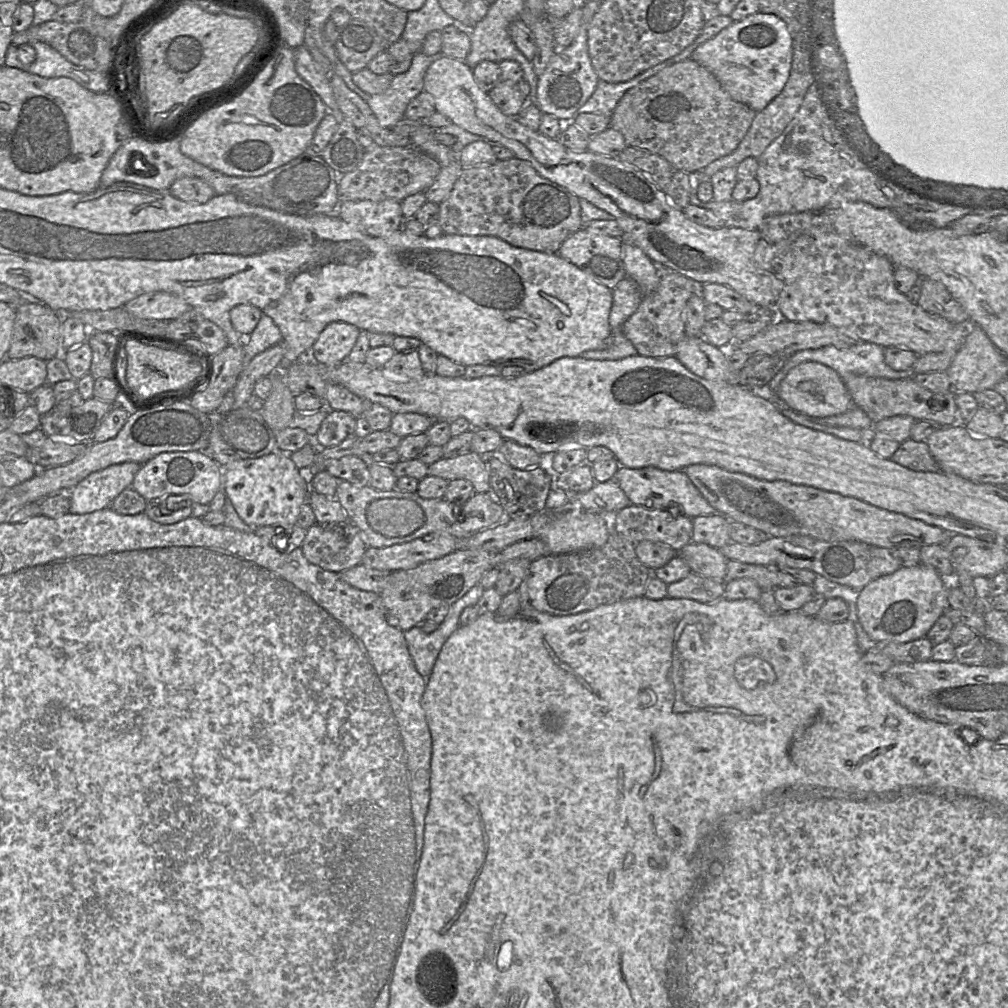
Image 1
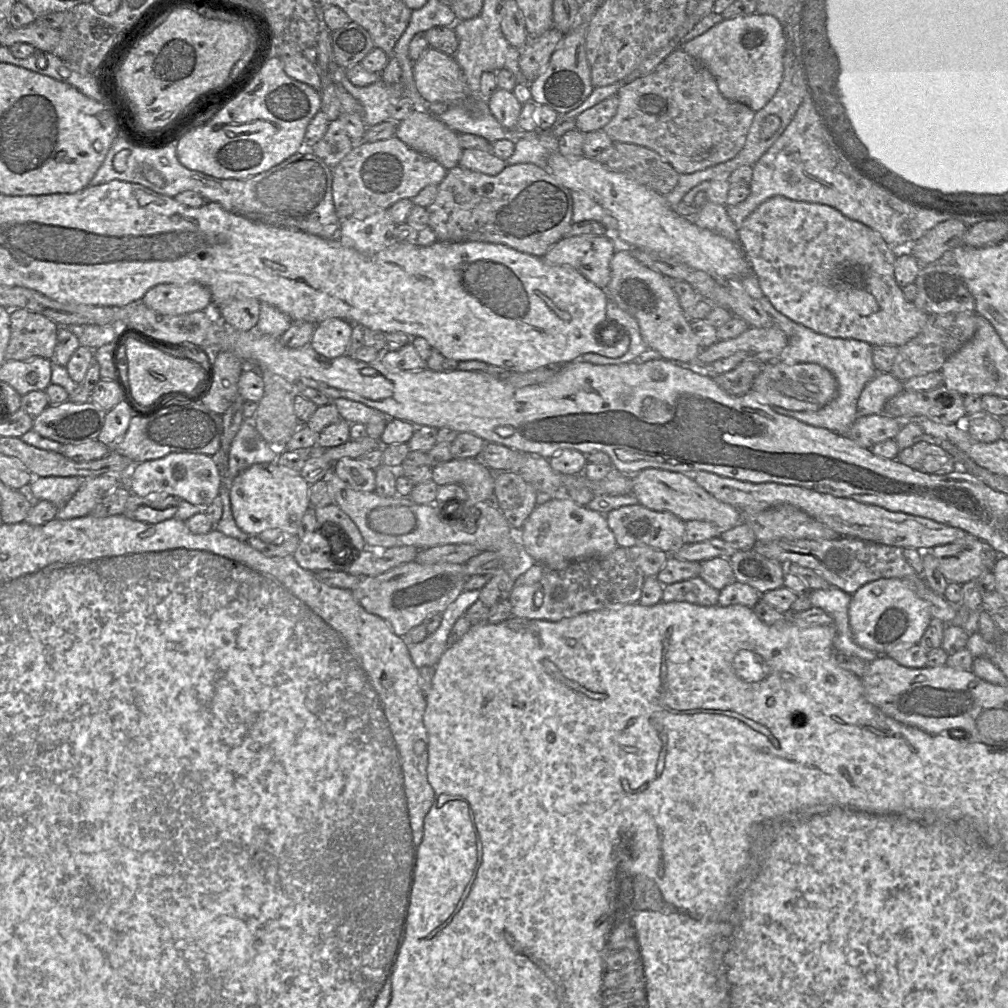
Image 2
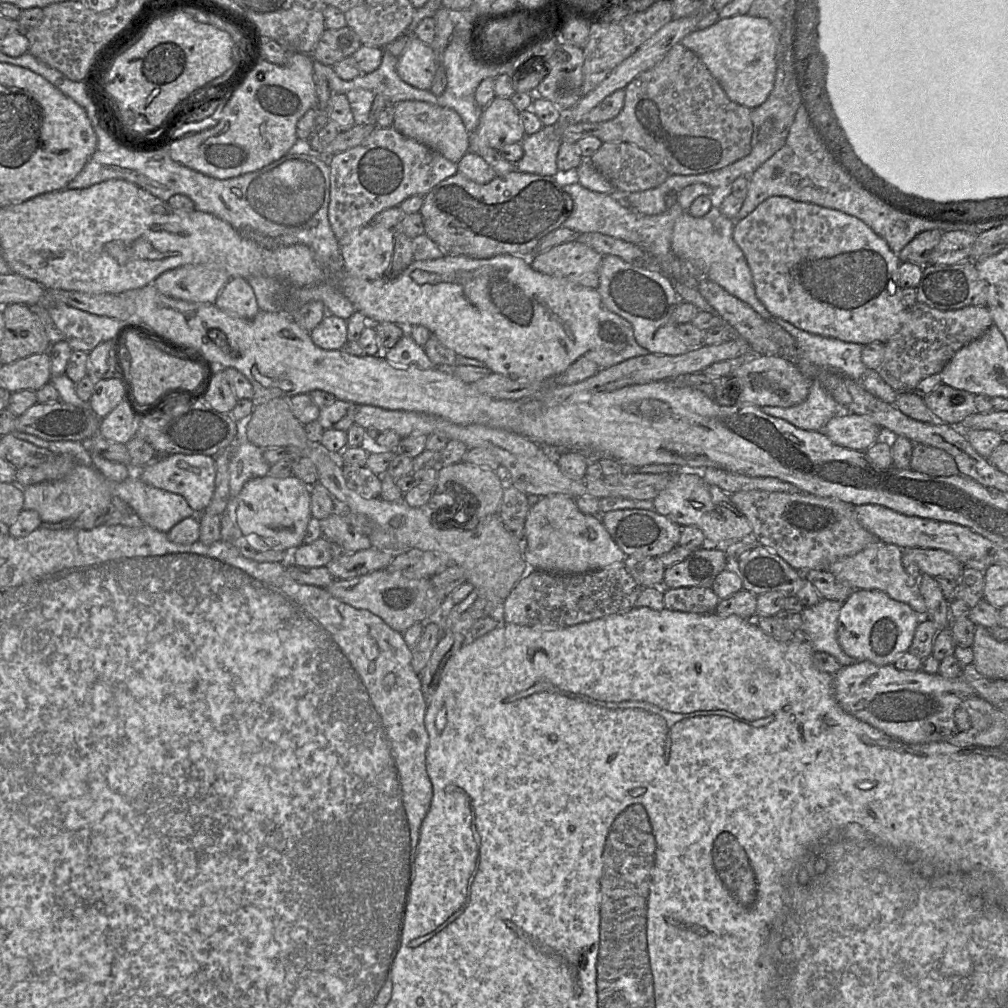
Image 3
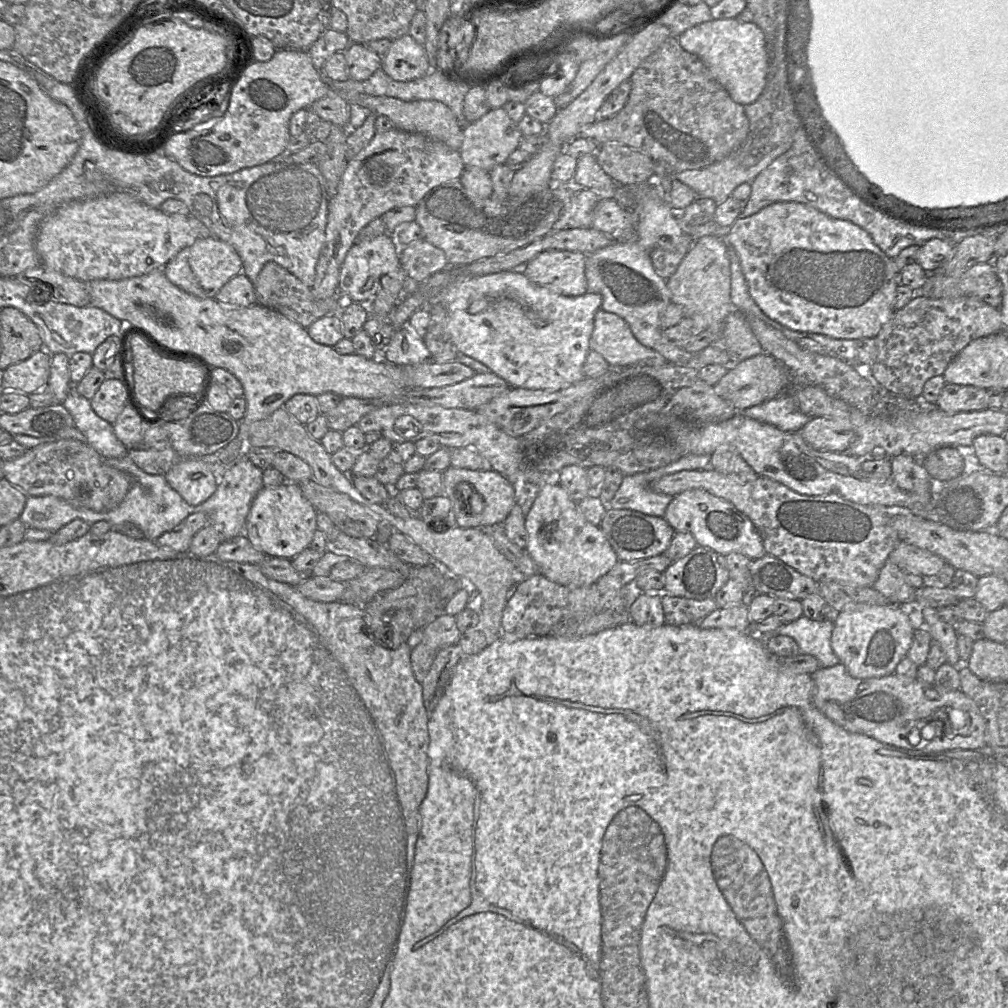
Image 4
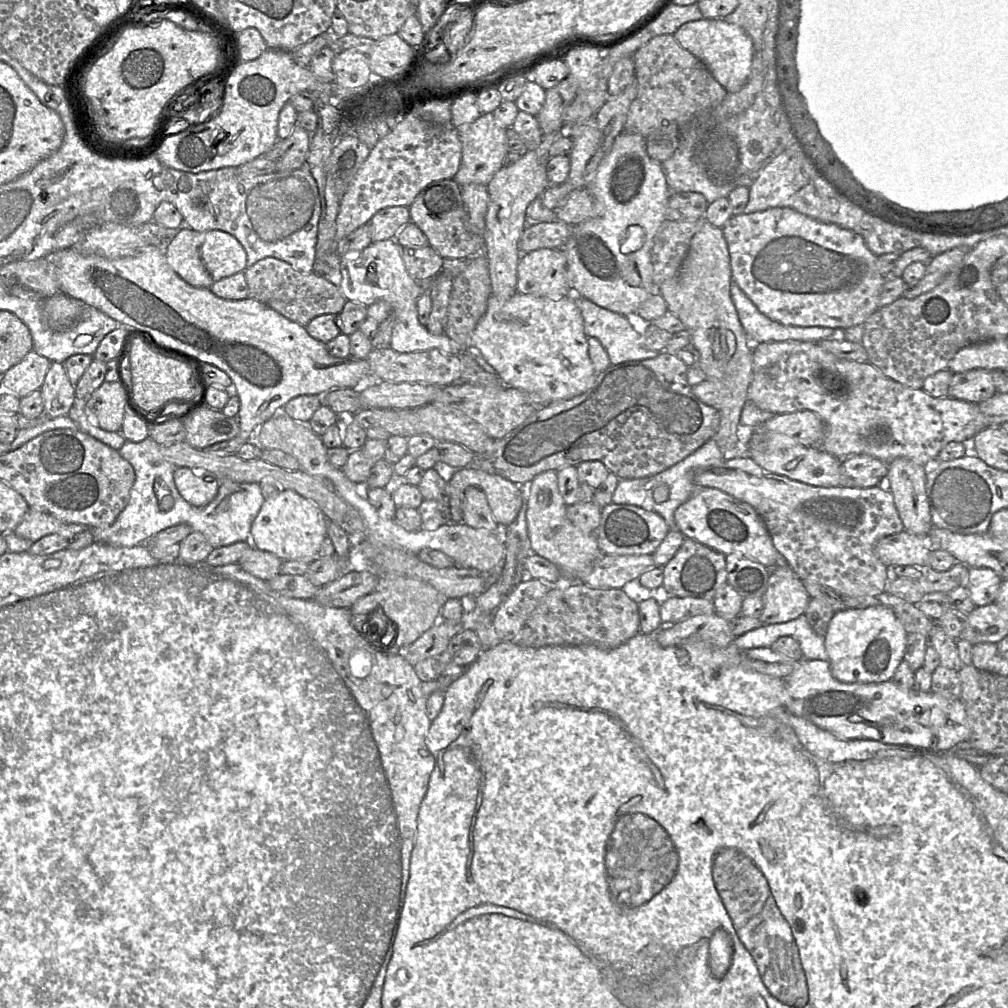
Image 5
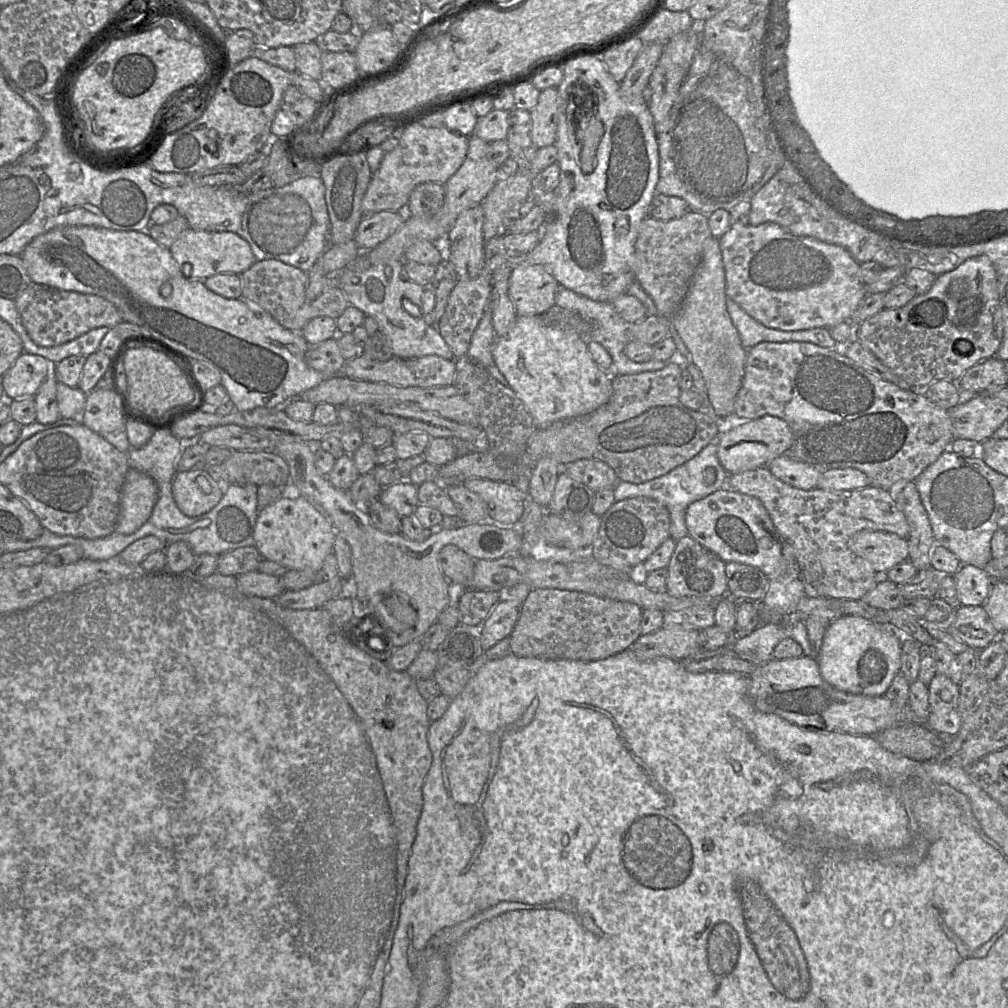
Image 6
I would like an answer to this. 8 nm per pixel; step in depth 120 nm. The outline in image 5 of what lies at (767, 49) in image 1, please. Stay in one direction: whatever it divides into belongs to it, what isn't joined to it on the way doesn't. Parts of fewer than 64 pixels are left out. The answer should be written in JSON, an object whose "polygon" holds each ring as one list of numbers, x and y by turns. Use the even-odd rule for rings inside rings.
{"polygon":[[702,18,682,25,673,36,683,49,705,65,727,93,736,93,745,85,752,64,753,43,740,26,730,24,724,19]]}

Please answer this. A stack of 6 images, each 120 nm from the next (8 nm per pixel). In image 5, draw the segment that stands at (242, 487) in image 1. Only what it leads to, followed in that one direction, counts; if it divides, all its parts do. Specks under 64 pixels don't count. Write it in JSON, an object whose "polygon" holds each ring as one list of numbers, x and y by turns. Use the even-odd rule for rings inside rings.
{"polygon":[[284,489,275,497,264,500,252,523,250,541,255,548,270,552,282,561,311,562,317,557,321,544,327,537,327,521,315,503,293,490]]}

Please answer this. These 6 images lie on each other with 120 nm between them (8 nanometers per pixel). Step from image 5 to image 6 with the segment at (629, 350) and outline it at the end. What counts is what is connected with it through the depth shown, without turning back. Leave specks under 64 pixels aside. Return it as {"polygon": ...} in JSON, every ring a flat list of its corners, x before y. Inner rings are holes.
{"polygon":[[559,287,555,297,554,308,566,309,569,312,577,312,595,324,595,329,592,332,591,341,600,343,611,355,613,360,613,369,611,371,612,375,630,375,646,371,656,371,662,369,668,362,651,359,646,362,637,363,630,360,626,356,625,348,630,341,630,324,623,320,623,318,617,313,614,306,610,302,594,301,578,293,575,293,572,290]]}

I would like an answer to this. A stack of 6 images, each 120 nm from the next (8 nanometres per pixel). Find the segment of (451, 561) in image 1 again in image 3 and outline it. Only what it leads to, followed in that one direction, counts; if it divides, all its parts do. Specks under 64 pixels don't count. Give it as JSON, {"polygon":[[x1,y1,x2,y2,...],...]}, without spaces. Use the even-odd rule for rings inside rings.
{"polygon":[[388,569,375,570,352,579,335,579,326,589,340,601,372,612,401,633,433,615,447,599,430,578,407,578]]}

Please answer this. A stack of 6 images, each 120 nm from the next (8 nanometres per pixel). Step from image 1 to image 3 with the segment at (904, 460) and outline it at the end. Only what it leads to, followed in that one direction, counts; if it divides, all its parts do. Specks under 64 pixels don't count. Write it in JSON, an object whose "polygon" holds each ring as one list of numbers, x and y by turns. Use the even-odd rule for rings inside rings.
{"polygon":[[914,444,910,469,935,477,960,474,953,457,946,451,923,444]]}

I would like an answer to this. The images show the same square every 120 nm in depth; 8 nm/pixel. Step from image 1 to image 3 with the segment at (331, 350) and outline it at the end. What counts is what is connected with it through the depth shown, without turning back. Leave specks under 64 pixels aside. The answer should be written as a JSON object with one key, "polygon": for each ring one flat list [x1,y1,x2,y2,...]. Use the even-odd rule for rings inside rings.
{"polygon":[[326,315,310,331,313,343,325,350,341,350,347,342,347,321,335,315]]}

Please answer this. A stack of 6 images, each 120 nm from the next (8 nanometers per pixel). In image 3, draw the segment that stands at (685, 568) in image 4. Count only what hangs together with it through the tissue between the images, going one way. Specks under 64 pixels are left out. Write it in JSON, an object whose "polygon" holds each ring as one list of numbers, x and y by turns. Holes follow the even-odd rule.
{"polygon":[[705,545,682,562,666,567,662,587,711,588,716,576,729,566,723,547]]}

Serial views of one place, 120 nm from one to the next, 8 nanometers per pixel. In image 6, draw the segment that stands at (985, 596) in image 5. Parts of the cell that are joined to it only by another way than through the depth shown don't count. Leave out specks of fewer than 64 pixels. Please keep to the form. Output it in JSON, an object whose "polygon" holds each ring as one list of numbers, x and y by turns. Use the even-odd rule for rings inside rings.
{"polygon":[[962,565,954,574,954,580,961,606,983,605,994,583,984,568,973,565]]}

